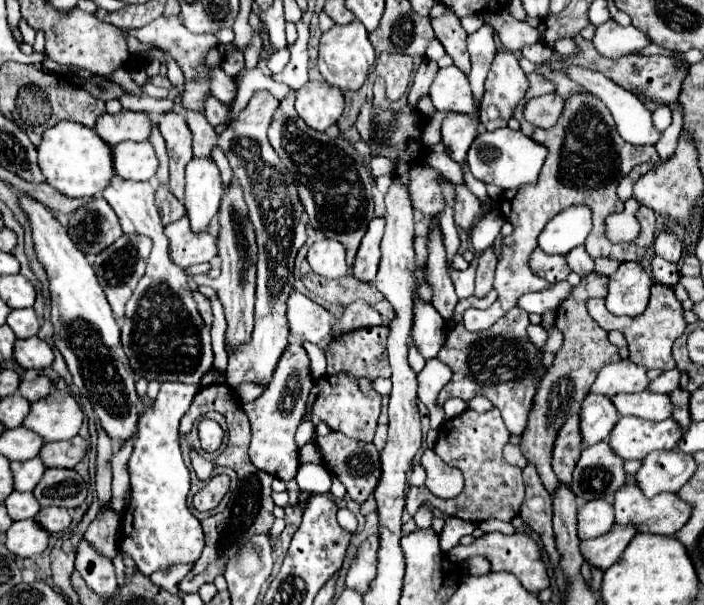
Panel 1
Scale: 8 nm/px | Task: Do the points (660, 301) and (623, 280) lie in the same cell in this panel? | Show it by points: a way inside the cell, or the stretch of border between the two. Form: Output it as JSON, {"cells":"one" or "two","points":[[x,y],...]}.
{"cells":"two","points":[[604,299],[607,310],[615,316],[640,316],[647,309],[650,289],[654,283]]}

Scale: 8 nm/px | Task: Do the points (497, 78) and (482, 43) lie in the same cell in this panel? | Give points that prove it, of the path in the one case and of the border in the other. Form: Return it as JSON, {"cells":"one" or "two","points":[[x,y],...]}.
{"cells":"two","points":[[477,110],[481,108],[481,102],[484,96],[484,83],[489,68],[493,63],[495,54],[498,51]]}

